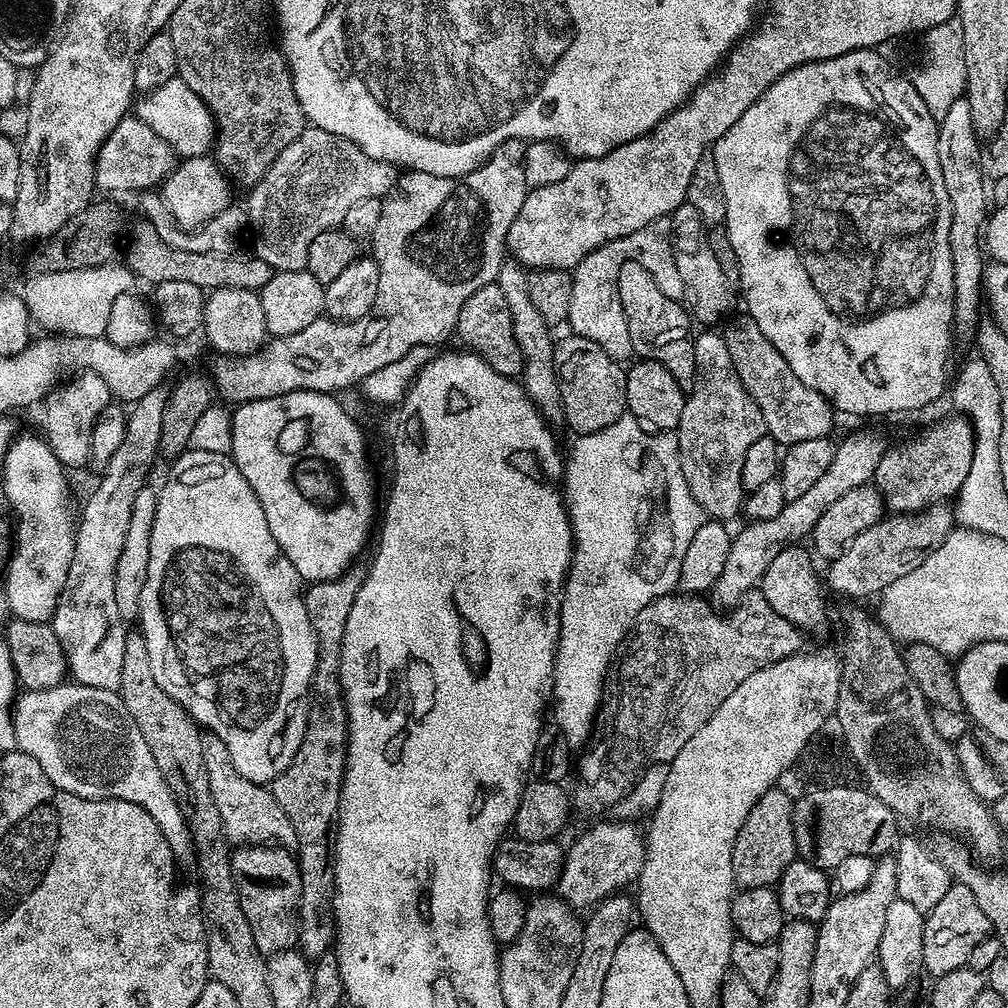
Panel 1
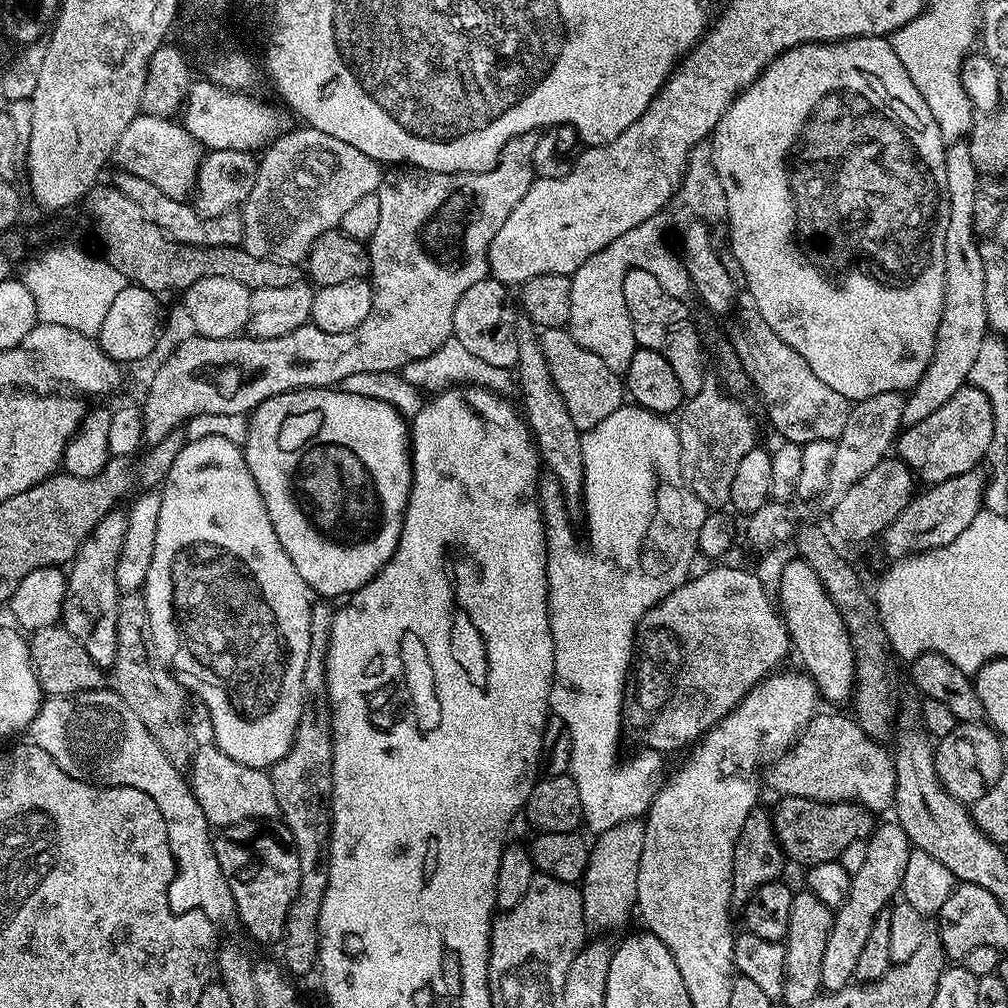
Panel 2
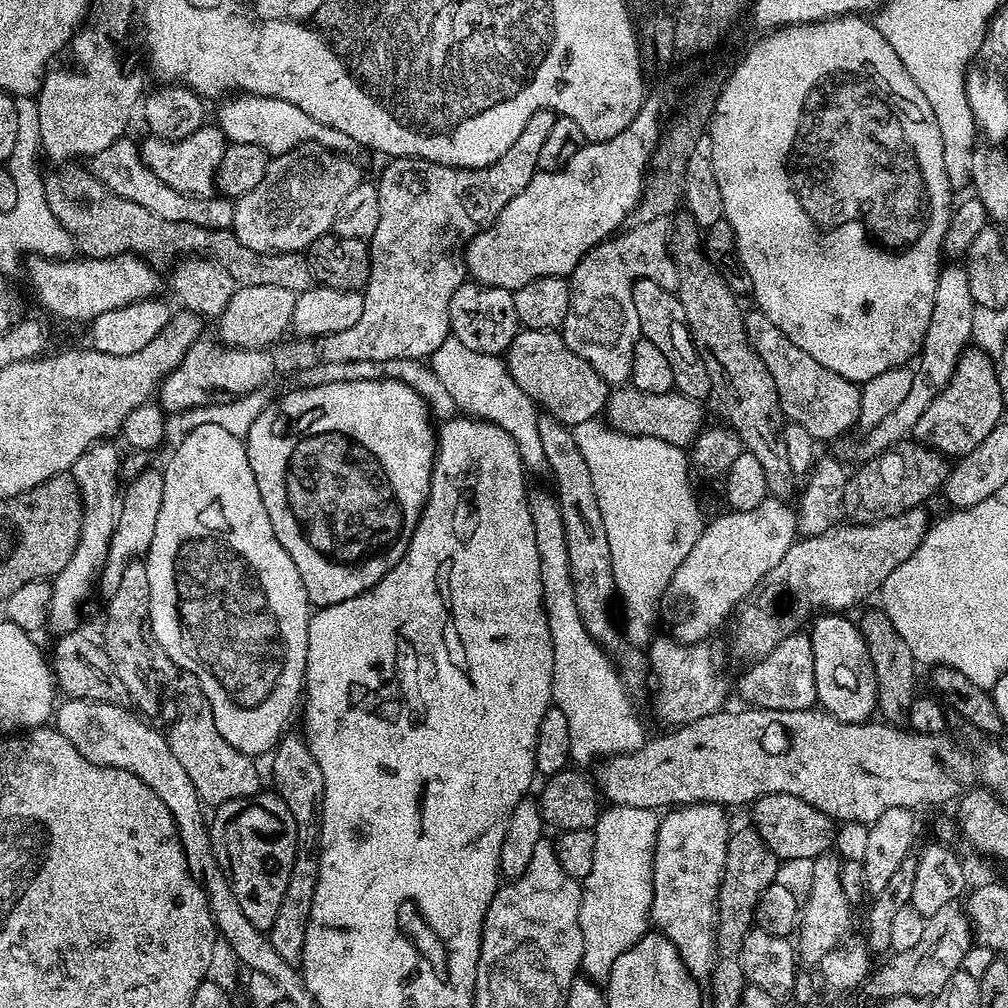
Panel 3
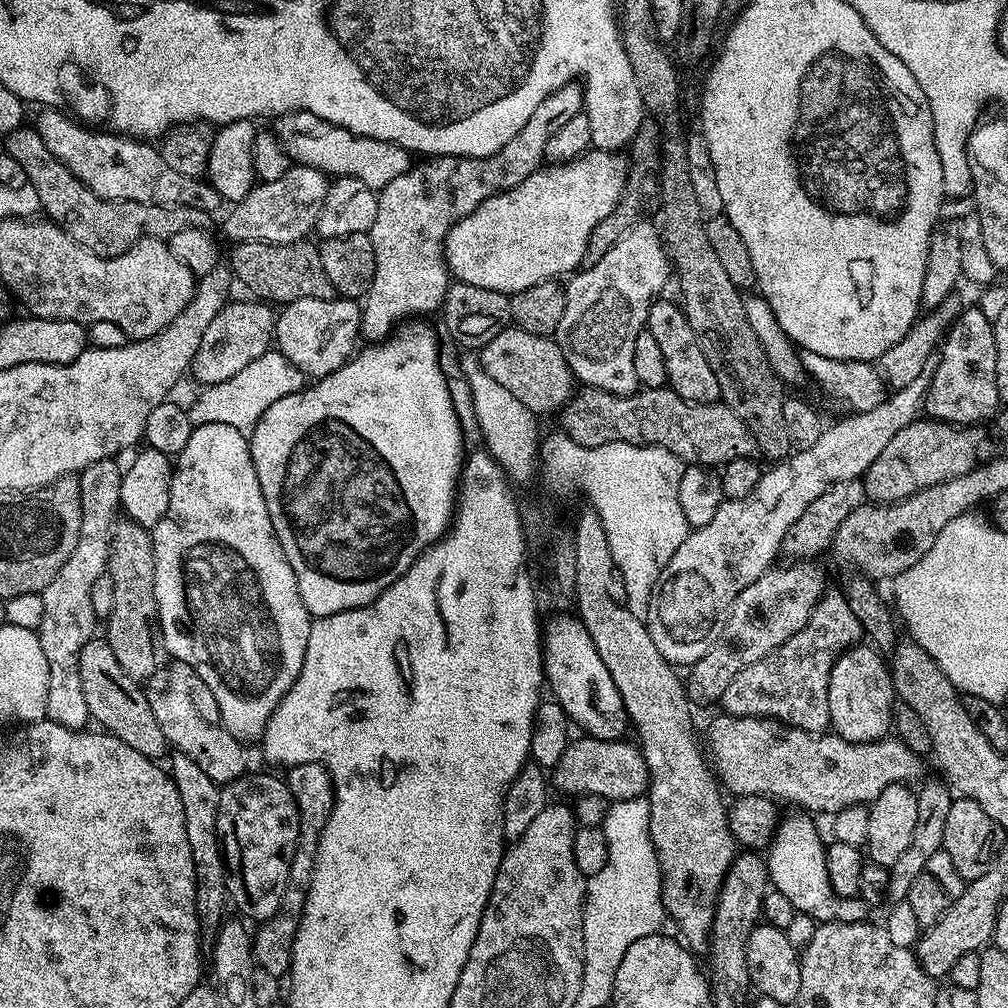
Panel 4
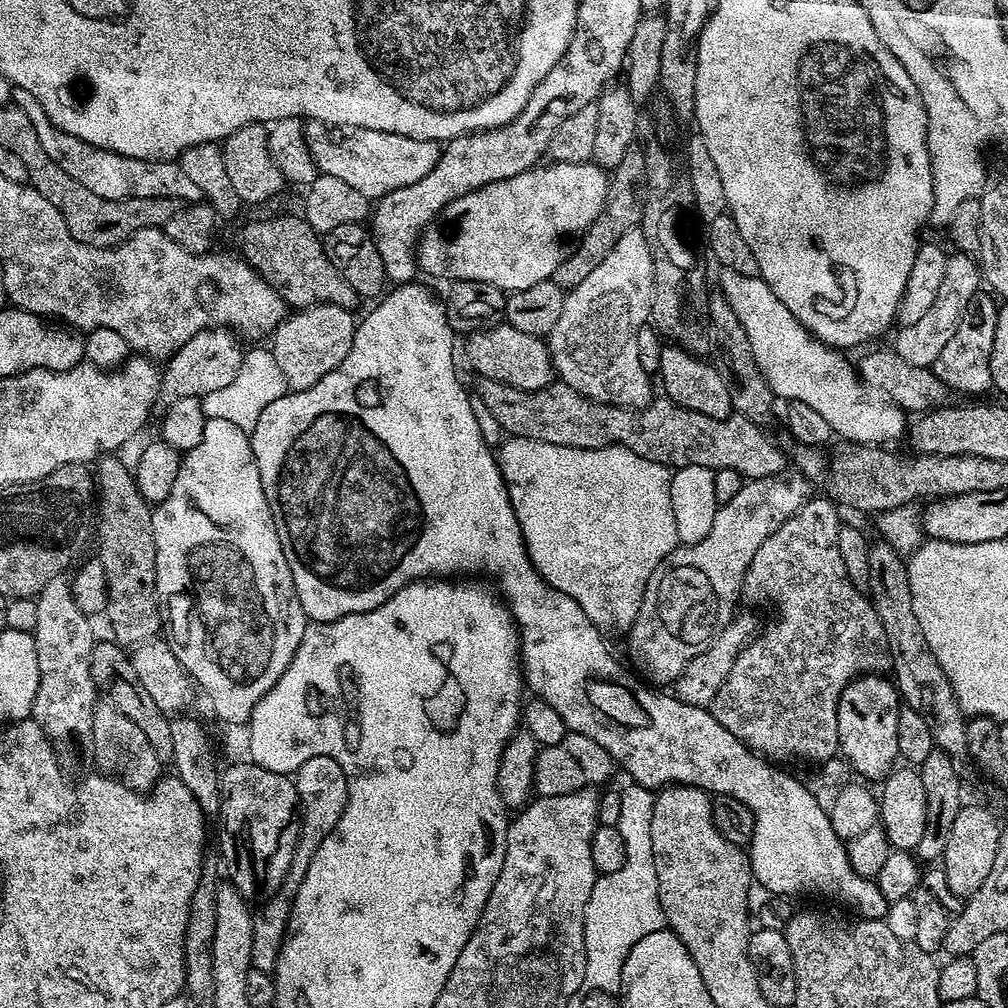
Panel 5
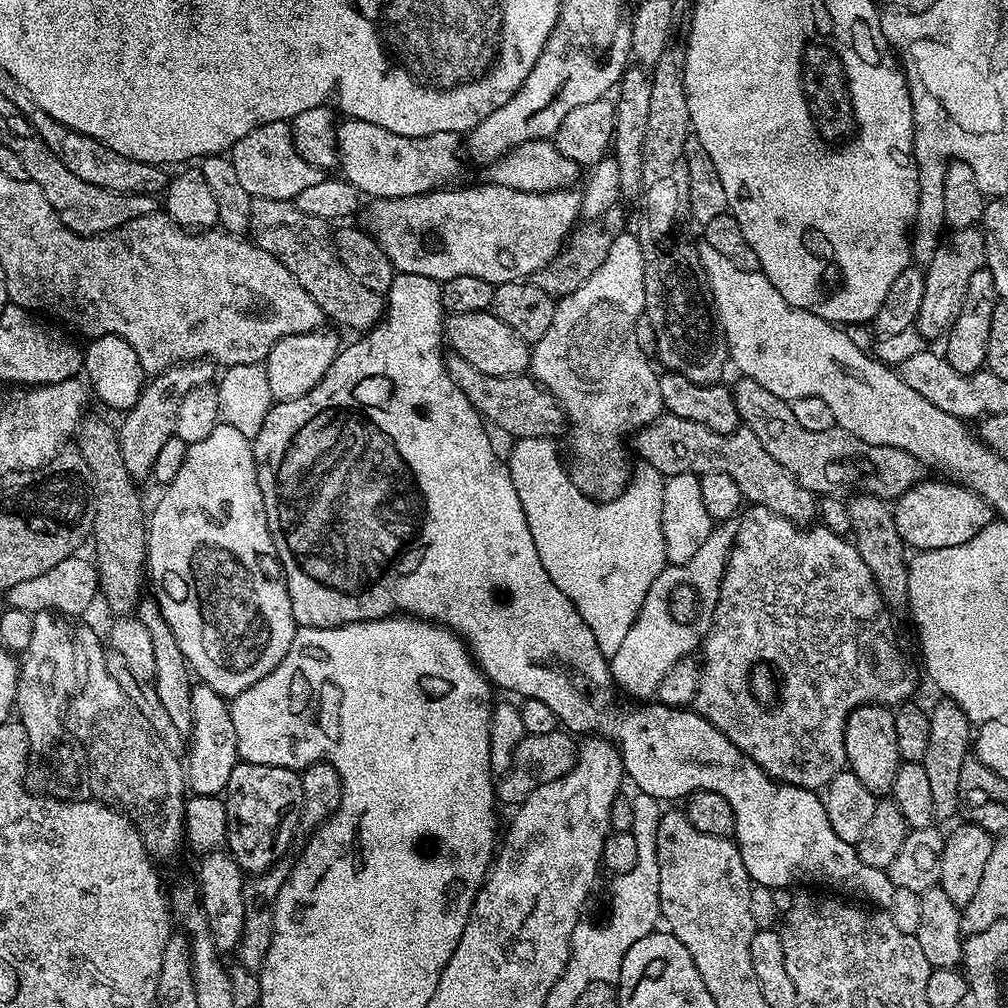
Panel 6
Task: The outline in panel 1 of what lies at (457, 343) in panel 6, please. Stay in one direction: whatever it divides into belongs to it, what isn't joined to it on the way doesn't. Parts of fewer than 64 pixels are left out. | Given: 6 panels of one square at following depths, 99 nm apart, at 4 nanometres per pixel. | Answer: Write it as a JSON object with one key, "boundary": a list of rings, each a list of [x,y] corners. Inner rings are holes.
{"boundary":[[[567,334],[555,341],[554,366],[558,374],[558,386],[562,390],[564,403],[564,424],[573,428],[573,433],[588,436],[591,432],[602,430],[610,426],[610,422],[618,422],[620,416],[625,415],[628,403],[626,402],[627,371],[622,367],[621,361],[610,358],[598,342],[590,342],[590,338],[582,338],[575,334]]]}

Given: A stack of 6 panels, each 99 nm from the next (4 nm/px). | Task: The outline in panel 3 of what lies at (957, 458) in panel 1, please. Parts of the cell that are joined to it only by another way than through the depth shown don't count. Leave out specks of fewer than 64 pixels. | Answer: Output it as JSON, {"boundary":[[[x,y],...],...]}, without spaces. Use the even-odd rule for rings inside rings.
{"boundary":[[[975,346],[965,348],[958,358],[958,366],[950,378],[950,382],[930,402],[926,414],[918,418],[912,436],[915,443],[924,444],[945,458],[959,458],[970,454],[994,426],[1001,423],[1000,416],[1006,408],[1002,398],[1000,378],[997,365],[991,356]]]}

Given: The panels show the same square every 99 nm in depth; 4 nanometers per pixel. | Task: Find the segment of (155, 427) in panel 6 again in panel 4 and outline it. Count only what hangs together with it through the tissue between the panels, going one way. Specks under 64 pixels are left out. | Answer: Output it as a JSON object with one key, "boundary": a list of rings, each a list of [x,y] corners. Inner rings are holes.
{"boundary":[[[260,298],[248,299],[252,300],[233,299],[215,315],[210,326],[206,326],[206,334],[202,334],[202,346],[194,354],[190,365],[190,376],[197,380],[197,385],[226,382],[226,378],[234,378],[238,370],[254,362],[254,358],[262,358],[262,354],[273,347],[277,317],[273,305]]]}

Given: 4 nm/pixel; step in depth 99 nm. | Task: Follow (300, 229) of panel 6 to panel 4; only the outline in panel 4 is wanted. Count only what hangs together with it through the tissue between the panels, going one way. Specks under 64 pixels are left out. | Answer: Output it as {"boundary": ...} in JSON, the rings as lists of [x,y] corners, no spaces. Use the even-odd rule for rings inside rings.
{"boundary":[[[307,239],[292,244],[265,244],[262,241],[237,243],[232,248],[231,275],[252,291],[249,293],[276,306],[289,304],[298,298],[331,300],[336,296],[336,291],[330,278],[326,278],[326,270],[322,270],[319,247],[308,243]]]}

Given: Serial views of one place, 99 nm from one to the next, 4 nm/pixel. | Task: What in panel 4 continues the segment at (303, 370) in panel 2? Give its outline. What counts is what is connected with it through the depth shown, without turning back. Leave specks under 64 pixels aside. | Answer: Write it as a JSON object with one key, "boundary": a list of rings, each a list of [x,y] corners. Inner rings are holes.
{"boundary":[[[573,82],[562,86],[557,92],[551,92],[542,103],[535,108],[534,114],[526,121],[526,126],[502,146],[493,156],[474,158],[473,156],[434,156],[425,159],[425,164],[413,163],[406,174],[398,174],[390,186],[379,189],[378,215],[374,217],[374,226],[370,233],[374,246],[374,282],[367,296],[362,300],[360,313],[360,336],[368,342],[379,342],[389,339],[394,329],[409,318],[428,318],[431,312],[439,313],[444,307],[444,299],[448,293],[450,273],[448,263],[444,261],[444,239],[450,229],[466,214],[470,214],[486,198],[499,192],[510,190],[530,174],[534,174],[545,163],[544,151],[546,142],[569,118],[574,118],[584,107],[584,89],[579,83]]]}

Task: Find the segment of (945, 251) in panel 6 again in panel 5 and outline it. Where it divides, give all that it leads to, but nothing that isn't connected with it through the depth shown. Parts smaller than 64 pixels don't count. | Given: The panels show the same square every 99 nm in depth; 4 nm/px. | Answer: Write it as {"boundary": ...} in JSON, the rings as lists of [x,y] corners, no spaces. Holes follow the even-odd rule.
{"boundary":[[[968,254],[949,255],[942,283],[938,289],[938,298],[934,298],[930,310],[926,310],[926,315],[919,322],[914,322],[914,326],[906,326],[897,331],[894,351],[902,358],[906,358],[906,362],[931,368],[938,354],[942,354],[946,342],[954,338],[954,330],[958,326],[958,318],[962,318],[962,310],[966,310],[966,302],[970,302],[970,298],[974,298],[974,294],[981,291],[981,288],[982,273],[979,263]]]}

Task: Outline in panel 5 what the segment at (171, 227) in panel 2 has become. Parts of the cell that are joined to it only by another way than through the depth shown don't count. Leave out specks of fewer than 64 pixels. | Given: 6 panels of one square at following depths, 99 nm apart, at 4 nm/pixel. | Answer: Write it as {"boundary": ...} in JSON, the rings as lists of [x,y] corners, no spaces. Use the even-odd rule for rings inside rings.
{"boundary":[[[18,87],[12,89],[11,103],[26,118],[30,118],[30,126],[34,126],[34,134],[38,134],[38,142],[42,142],[42,150],[70,178],[82,182],[90,194],[98,194],[111,200],[129,200],[130,198],[170,198],[181,202],[200,202],[204,200],[202,190],[182,170],[176,160],[143,160],[142,158],[126,158],[122,154],[114,154],[110,150],[102,150],[98,146],[90,146],[90,142],[82,142],[82,138],[74,138],[74,134],[66,134],[50,122],[46,110],[26,90]]]}

